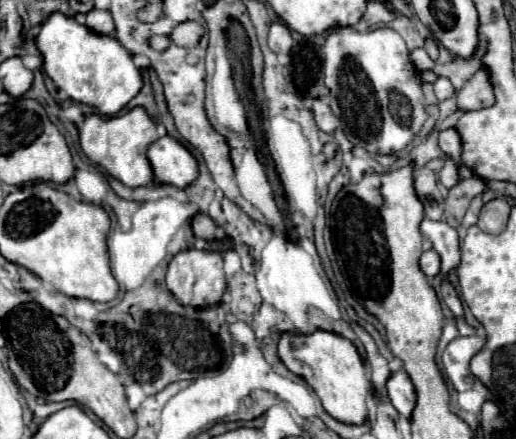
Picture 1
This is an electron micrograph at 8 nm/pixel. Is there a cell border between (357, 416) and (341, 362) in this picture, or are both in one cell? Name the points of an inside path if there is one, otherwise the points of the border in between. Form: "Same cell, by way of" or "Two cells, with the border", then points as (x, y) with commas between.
Same cell, by way of (348, 390)

